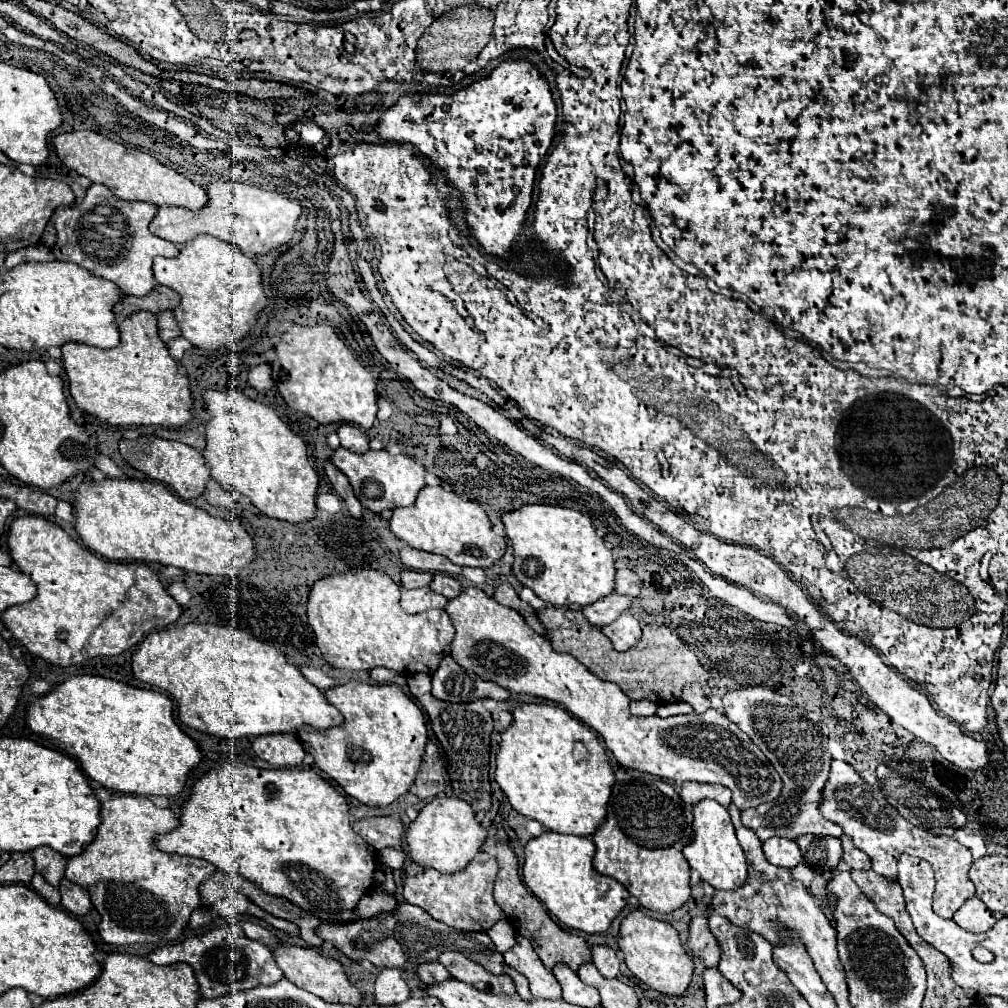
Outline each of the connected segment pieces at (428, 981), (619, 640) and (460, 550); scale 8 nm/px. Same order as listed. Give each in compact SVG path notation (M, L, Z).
M437 961L419 965L417 975L419 975L419 979L421 979L425 985L437 985L437 983L441 983L441 981L451 979L451 973L449 973L441 963L437 963Z
M621 613L613 623L603 625L601 631L611 639L615 651L629 651L641 639L641 625L631 613Z
M425 487L413 505L395 509L391 517L391 531L403 543L421 551L443 555L461 567L487 569L499 561L507 549L505 539L493 533L491 521L479 503L461 499L457 493L443 487Z

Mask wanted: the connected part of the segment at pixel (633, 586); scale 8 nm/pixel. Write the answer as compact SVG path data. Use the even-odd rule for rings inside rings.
M617 569L617 577L615 577L615 591L621 595L629 595L629 597L639 597L641 591L641 583L623 583L623 575L635 575L631 569Z

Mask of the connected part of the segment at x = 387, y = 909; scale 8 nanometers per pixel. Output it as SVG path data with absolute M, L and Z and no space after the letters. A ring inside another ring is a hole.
M375 891L371 895L365 895L365 899L361 899L357 913L361 917L375 917L381 913L393 913L395 907L397 907L397 901L393 899L393 895L385 891Z

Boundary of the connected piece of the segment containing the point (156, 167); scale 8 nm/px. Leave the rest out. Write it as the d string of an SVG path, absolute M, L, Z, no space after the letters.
M73 131L53 137L59 159L65 167L77 171L79 175L109 187L119 199L125 201L147 201L157 207L185 207L185 209L203 209L207 203L207 191L177 171L161 165L155 157L115 143L95 131Z

